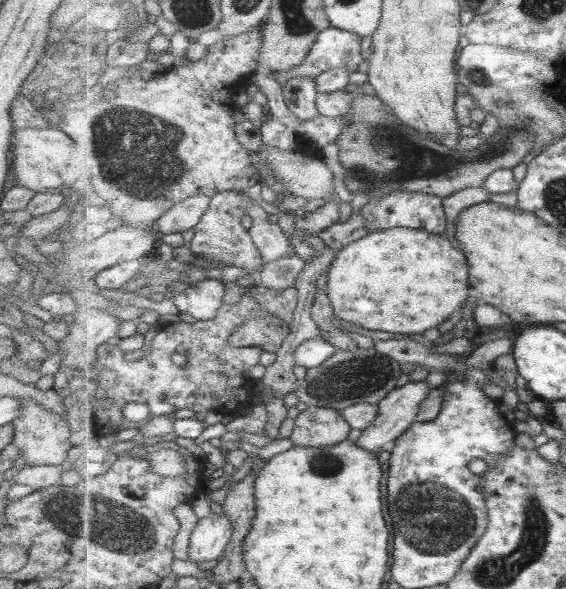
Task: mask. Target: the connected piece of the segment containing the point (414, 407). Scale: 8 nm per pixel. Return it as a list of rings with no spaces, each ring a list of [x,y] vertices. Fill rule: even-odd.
[[[403,381],[399,383],[390,392],[390,395],[380,402],[381,413],[379,413],[377,421],[362,432],[362,436],[358,439],[356,444],[372,452],[379,449],[391,448],[399,438],[403,437],[405,432],[408,432],[409,428],[413,428],[415,422],[418,422],[419,411],[421,411],[423,403],[425,403],[429,395],[431,395],[431,391],[433,391],[433,388],[425,381]]]

